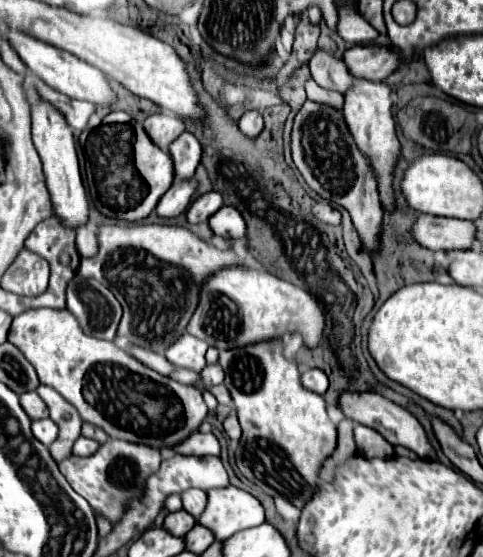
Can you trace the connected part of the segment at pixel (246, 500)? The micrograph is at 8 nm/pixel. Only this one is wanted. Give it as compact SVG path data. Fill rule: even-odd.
M238 487L212 489L208 491L208 505L198 523L208 527L218 541L224 541L242 529L262 525L264 507L256 497Z

